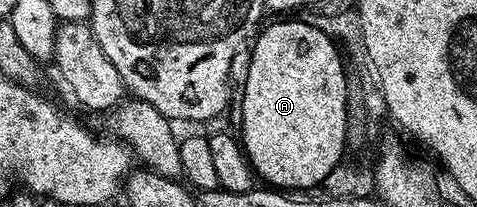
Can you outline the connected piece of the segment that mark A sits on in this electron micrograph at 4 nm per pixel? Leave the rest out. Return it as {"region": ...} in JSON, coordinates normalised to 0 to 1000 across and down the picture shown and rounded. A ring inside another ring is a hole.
{"region":[[[631,87],[600,97],[593,116],[566,116],[539,159],[530,198],[532,256],[524,271],[524,314],[516,329],[516,411],[507,425],[507,638],[503,691],[516,720],[516,758],[524,773],[524,807],[543,855],[560,870],[560,894],[583,918],[616,918],[608,908],[650,908],[656,889],[673,894],[702,807],[717,778],[725,734],[725,314],[721,275],[702,198],[688,164],[662,145],[639,116]]]}

